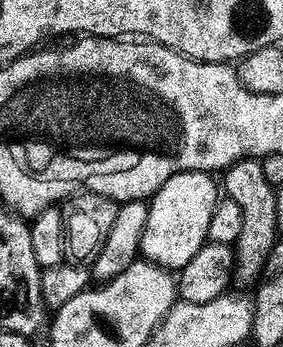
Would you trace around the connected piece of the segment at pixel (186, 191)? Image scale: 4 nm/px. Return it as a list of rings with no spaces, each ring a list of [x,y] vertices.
[[[179,172],[161,186],[148,204],[146,230],[142,230],[143,259],[169,270],[181,270],[208,240],[210,214],[218,199],[218,184],[207,172]]]

